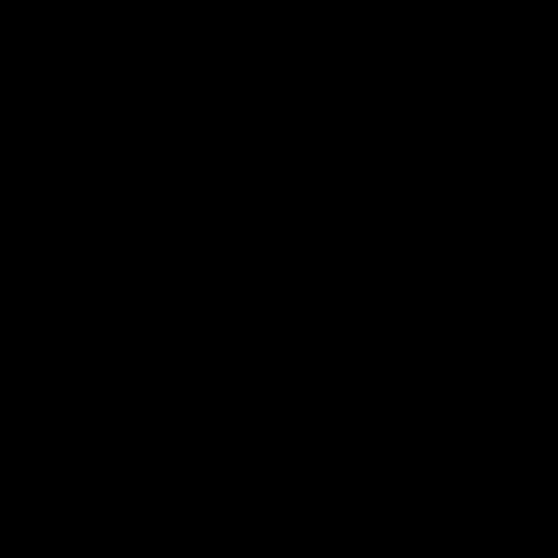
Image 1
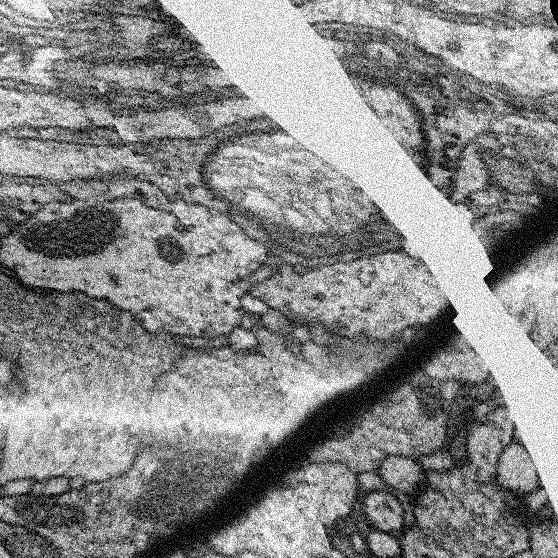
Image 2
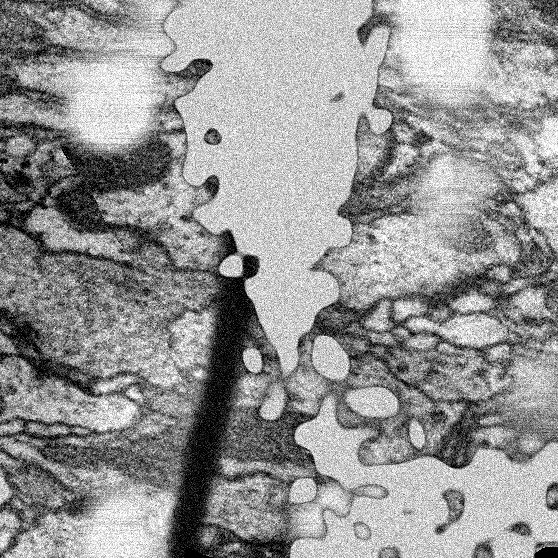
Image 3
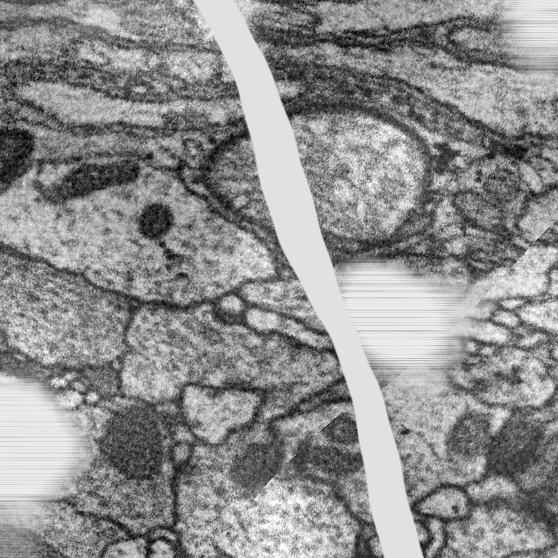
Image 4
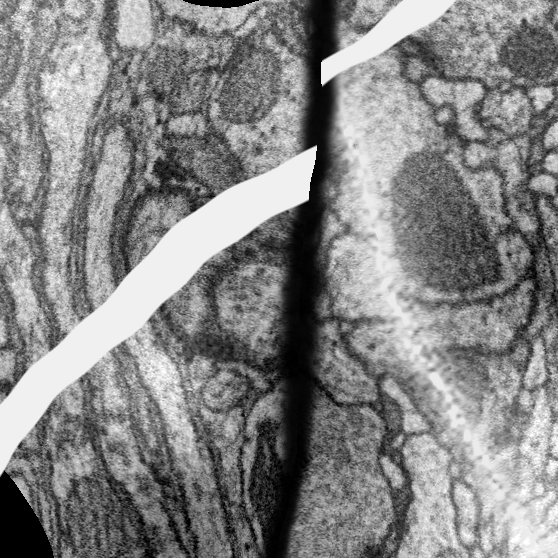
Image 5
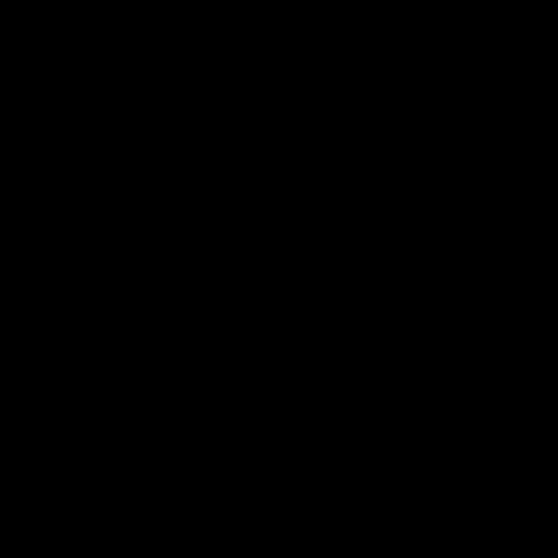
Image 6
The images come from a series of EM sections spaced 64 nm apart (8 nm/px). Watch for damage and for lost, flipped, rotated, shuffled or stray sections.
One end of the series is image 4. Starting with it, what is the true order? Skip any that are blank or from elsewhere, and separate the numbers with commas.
4, 2, 3, 5

